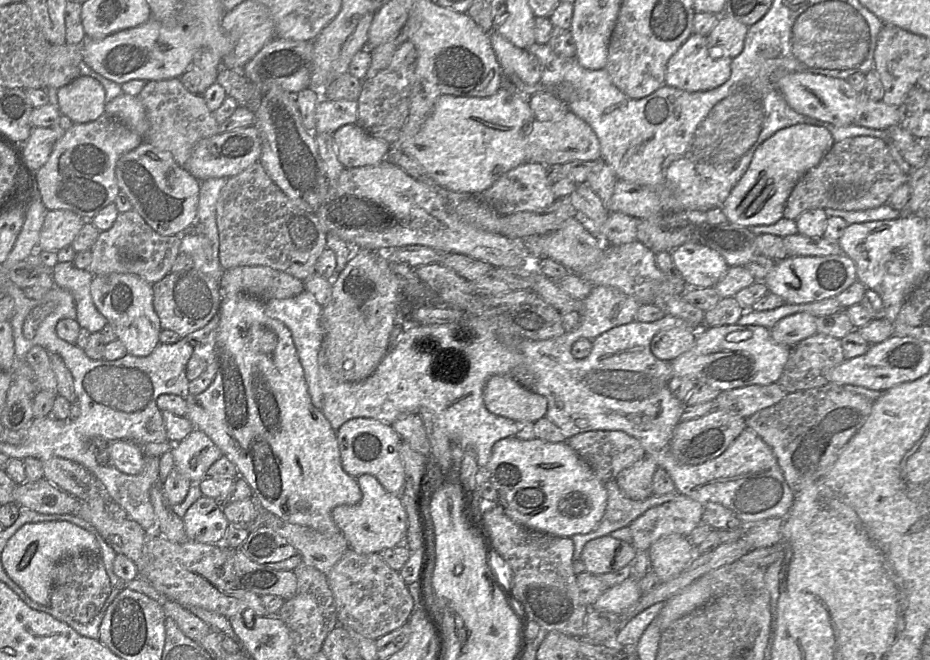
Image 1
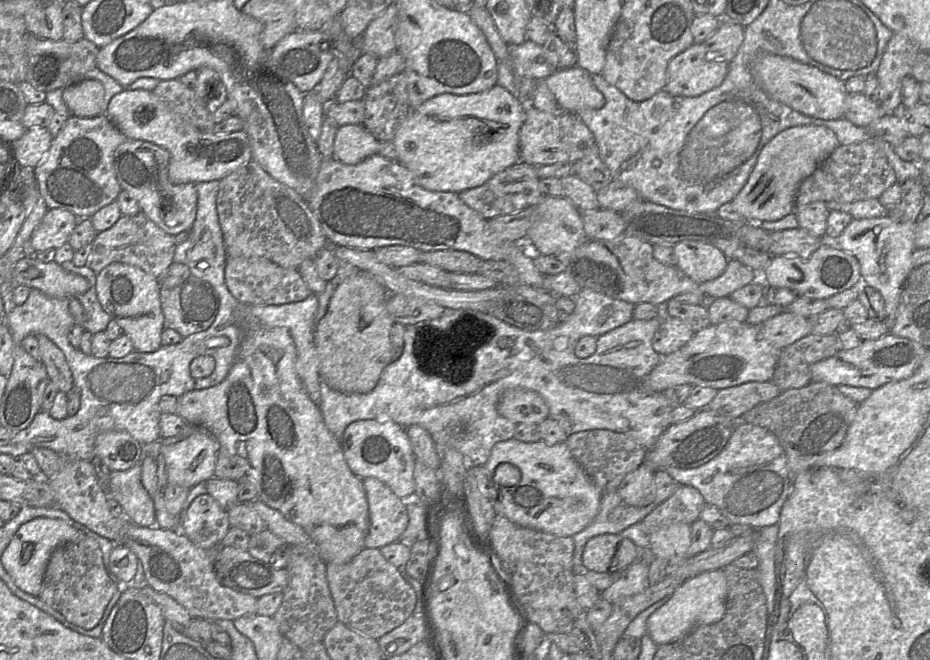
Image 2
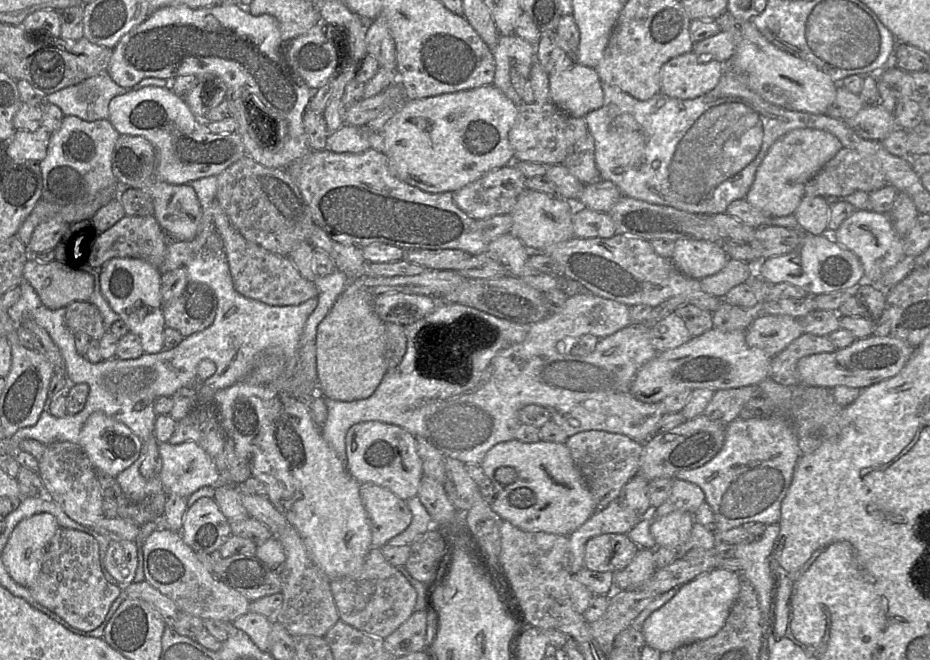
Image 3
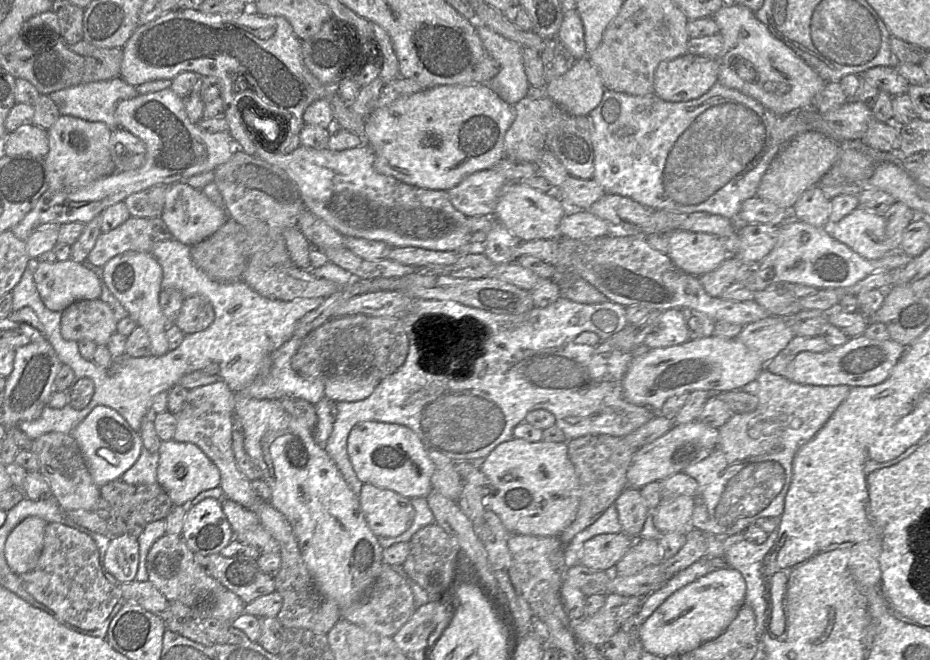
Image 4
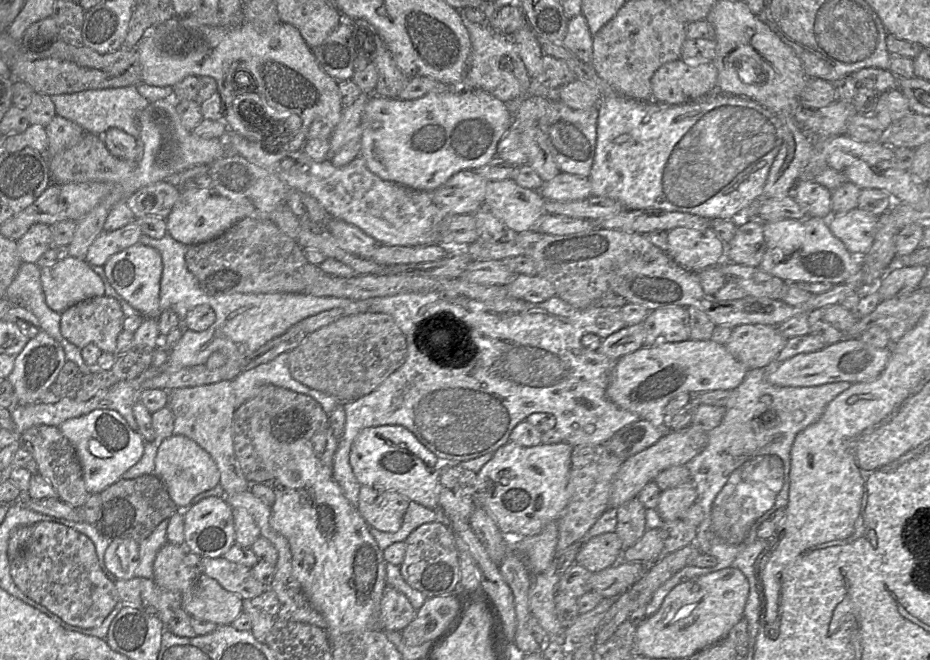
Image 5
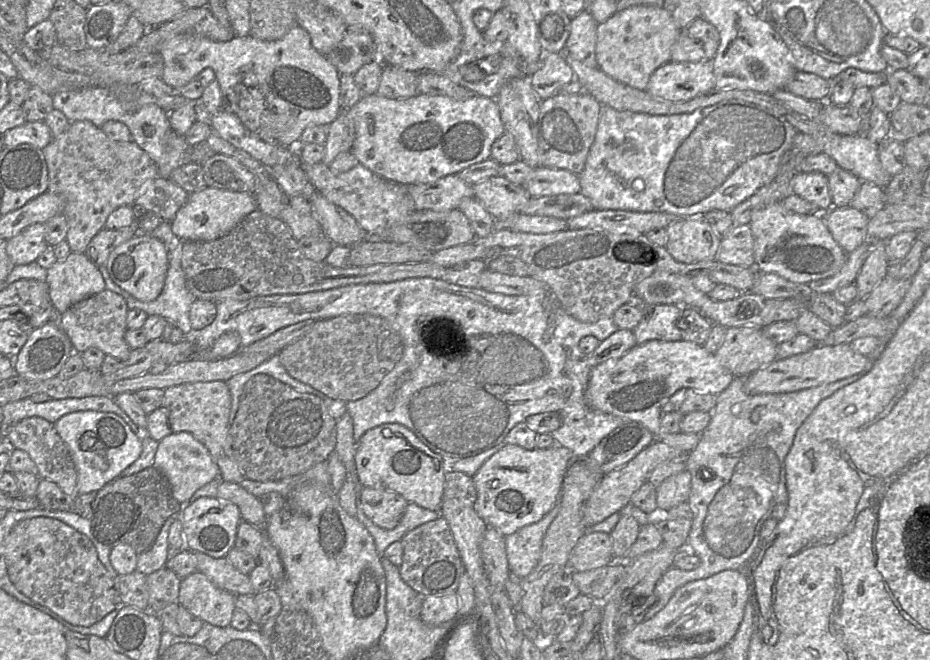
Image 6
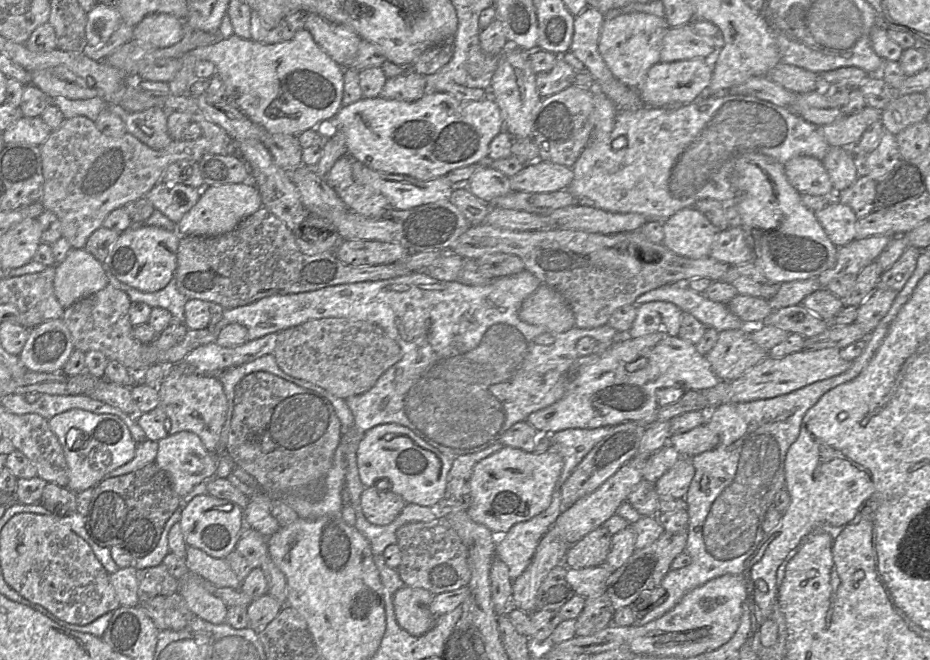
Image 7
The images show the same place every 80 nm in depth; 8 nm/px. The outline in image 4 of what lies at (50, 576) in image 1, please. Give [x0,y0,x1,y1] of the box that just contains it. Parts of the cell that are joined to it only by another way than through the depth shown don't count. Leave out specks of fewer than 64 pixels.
[4,516,47,575]

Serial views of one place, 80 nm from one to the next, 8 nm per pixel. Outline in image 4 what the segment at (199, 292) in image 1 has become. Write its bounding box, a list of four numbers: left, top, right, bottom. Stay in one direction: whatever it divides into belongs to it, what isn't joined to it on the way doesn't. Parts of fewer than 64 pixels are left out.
[174,296,215,335]

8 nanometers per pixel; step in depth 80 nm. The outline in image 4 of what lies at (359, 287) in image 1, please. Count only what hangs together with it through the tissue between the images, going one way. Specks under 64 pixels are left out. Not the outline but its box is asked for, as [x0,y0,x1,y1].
[324,373,379,403]

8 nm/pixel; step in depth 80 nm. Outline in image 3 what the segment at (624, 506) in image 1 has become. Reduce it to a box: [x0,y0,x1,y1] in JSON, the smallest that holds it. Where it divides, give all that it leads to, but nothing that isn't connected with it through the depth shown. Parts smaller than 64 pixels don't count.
[568,500,640,574]

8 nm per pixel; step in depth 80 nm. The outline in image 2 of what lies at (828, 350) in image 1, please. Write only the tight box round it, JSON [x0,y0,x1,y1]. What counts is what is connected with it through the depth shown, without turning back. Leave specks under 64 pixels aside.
[771,333,840,391]

